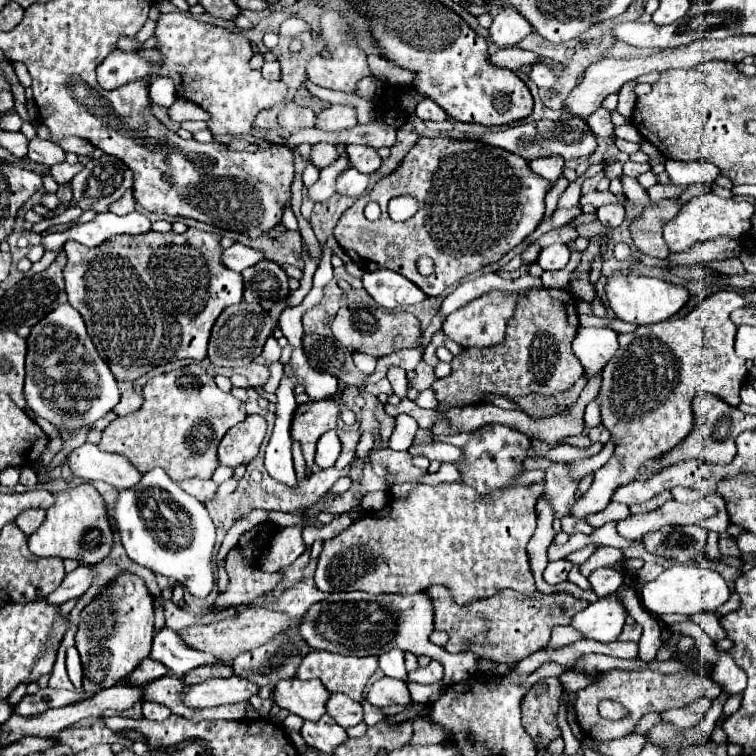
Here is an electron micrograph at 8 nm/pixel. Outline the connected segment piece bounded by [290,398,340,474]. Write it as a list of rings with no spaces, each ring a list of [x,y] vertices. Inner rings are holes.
[[[332,398],[300,404],[294,412],[290,436],[292,436],[292,440],[300,442],[300,446],[302,446],[308,474],[310,474],[310,466],[314,464],[316,442],[324,432],[336,428],[338,412],[340,412],[340,406]]]

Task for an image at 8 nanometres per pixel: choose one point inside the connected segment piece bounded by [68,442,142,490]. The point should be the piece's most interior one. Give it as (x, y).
(89, 462)

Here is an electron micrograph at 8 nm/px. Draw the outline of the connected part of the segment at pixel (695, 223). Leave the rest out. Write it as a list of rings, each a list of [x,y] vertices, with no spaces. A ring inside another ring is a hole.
[[[708,192],[708,194],[696,196],[690,202],[686,202],[680,208],[678,216],[666,224],[666,228],[662,230],[662,236],[664,236],[664,242],[668,244],[670,252],[686,252],[694,244],[714,240],[718,236],[730,236],[734,240],[746,238],[748,232],[752,230],[752,218],[754,218],[754,206],[748,200],[736,202],[732,198],[720,198],[712,192]]]

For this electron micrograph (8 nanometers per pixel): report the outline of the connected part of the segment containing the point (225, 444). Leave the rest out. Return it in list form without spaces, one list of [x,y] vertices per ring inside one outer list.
[[[248,416],[226,432],[218,448],[218,460],[224,466],[236,468],[238,464],[252,462],[266,436],[266,420],[262,416]]]

